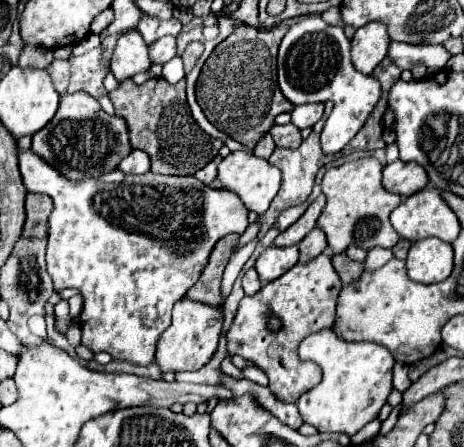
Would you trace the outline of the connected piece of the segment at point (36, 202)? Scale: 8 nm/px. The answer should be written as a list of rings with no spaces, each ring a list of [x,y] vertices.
[[[27,193],[25,211],[27,211],[27,219],[25,219],[21,235],[47,239],[47,219],[53,211],[53,199],[49,199],[49,195]]]

